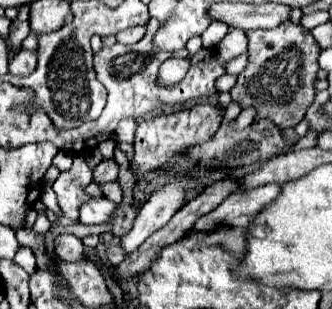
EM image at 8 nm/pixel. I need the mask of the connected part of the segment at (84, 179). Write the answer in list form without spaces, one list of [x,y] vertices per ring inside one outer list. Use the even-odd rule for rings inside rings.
[[[76,153],[73,156],[73,163],[67,172],[59,174],[59,178],[53,182],[53,190],[57,194],[59,208],[65,218],[77,220],[79,218],[79,204],[83,200],[91,198],[83,188],[93,180],[91,168],[89,168],[83,153]]]

